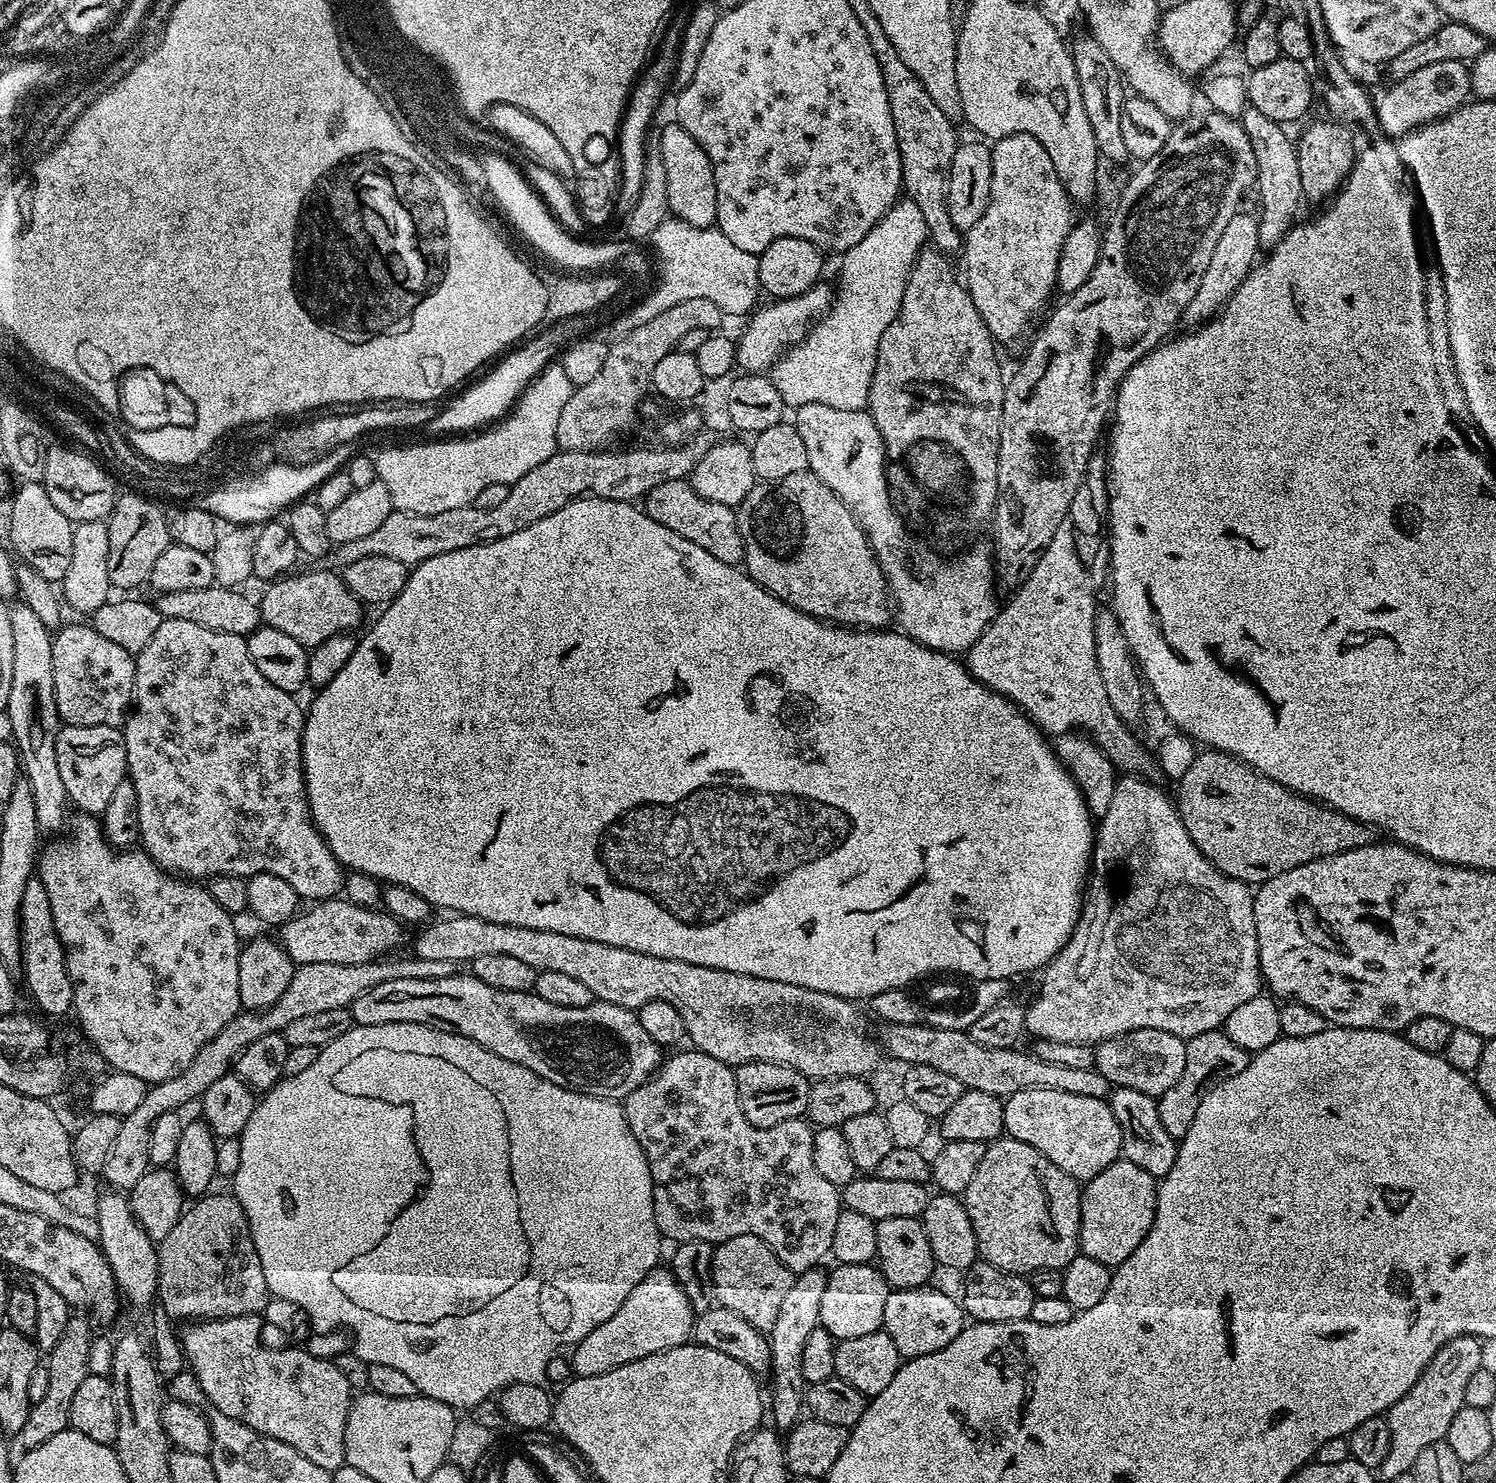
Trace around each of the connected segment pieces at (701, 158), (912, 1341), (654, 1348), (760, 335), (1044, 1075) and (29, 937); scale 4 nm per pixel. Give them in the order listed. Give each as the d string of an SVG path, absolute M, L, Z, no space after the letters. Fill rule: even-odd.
M679 122L663 125L660 128L660 149L662 162L666 165L666 198L668 210L673 217L698 228L710 228L716 223L716 187L714 186L714 170L710 158L706 158L706 150L686 134Z
M898 1288L889 1291L884 1311L883 1331L890 1334L894 1346L898 1346L901 1357L913 1360L934 1350L942 1350L958 1338L966 1326L966 1313L961 1301L947 1296L940 1288Z
M657 1266L652 1269L634 1290L630 1290L630 1298L618 1306L618 1311L598 1330L590 1330L586 1338L582 1338L571 1349L570 1359L572 1361L572 1370L576 1376L593 1376L594 1374L606 1374L611 1368L622 1366L626 1362L634 1362L638 1358L646 1358L650 1354L665 1352L671 1348L677 1348L683 1344L689 1343L693 1339L692 1327L696 1325L697 1313L692 1307L692 1303L686 1298L682 1286L672 1277L671 1271L667 1267Z
M821 282L815 284L810 290L806 290L797 296L791 296L788 300L776 300L775 302L768 302L763 306L757 307L755 311L747 317L748 329L745 330L741 336L738 336L738 343L736 345L736 362L737 365L745 373L748 374L764 374L772 368L777 360L784 355L789 348L795 347L796 344L801 344L807 338L808 332L811 331L813 325L821 318L827 316L829 308L832 306L834 299L834 292L826 286L827 283Z
M927 1022L918 1024L886 1024L883 1025L884 1040L882 1048L896 1060L901 1060L904 1066L921 1064L922 1066L934 1066L934 1070L942 1070L942 1074L951 1074L958 1078L958 1082L964 1084L965 1089L973 1088L982 1090L986 1094L994 1094L1001 1098L1007 1098L1018 1094L1018 1090L1062 1090L1062 1094L1082 1094L1082 1098L1098 1098L1108 1100L1110 1096L1110 1085L1100 1071L1094 1066L1086 1070L1077 1070L1070 1066L1057 1066L1054 1062L1046 1062L1037 1058L1029 1051L1020 1052L1019 1047L1015 1048L987 1048L978 1046L974 1038L970 1038L967 1032L958 1030L938 1030Z
M39 878L28 881L22 898L20 922L24 929L22 980L28 983L28 992L32 995L33 1002L45 1012L45 1017L69 1015L72 1012L72 983L66 970L65 950L54 928L50 898Z

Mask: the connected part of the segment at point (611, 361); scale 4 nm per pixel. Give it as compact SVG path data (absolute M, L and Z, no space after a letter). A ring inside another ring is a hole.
M689 298L687 302L678 302L678 306L670 306L670 310L662 310L658 318L650 318L646 326L638 326L630 330L622 337L613 339L608 344L606 363L602 370L591 382L586 382L586 386L576 388L573 391L570 402L562 406L562 418L558 418L558 434L556 443L566 452L595 452L609 447L608 444L615 436L620 436L632 423L638 420L638 404L642 396L652 387L652 375L654 366L666 358L666 354L677 351L682 342L682 337L690 330L706 330L711 333L720 323L726 320L725 313L721 312L710 298Z

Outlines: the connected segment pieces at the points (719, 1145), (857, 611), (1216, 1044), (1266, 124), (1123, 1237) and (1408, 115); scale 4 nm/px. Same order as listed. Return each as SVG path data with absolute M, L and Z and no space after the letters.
M699 1050L692 1052L680 1052L663 1061L656 1069L651 1080L647 1080L638 1090L634 1090L622 1101L624 1117L634 1134L638 1138L638 1146L646 1154L646 1162L650 1166L650 1178L652 1179L652 1201L654 1202L654 1218L660 1231L661 1237L672 1239L672 1242L681 1240L705 1240L713 1246L721 1244L723 1240L738 1238L742 1234L750 1234L754 1238L762 1238L774 1254L793 1274L808 1272L811 1268L817 1267L823 1256L827 1257L832 1251L834 1242L834 1226L838 1226L838 1218L842 1211L842 1192L835 1188L822 1174L814 1167L814 1142L812 1141L813 1125L807 1119L787 1120L778 1122L778 1126L759 1128L754 1126L742 1114L742 1106L738 1102L738 1082L735 1071L729 1065L718 1062L718 1058L710 1058L710 1054Z
M809 471L789 474L787 478L758 482L736 508L738 530L744 543L742 567L749 578L758 582L784 604L837 626L857 630L884 630L889 627L894 612L890 607L888 584L884 581L876 555L868 547L866 534L858 526L854 514L822 482Z
M1222 1030L1198 1034L1185 1039L1186 1067L1178 1077L1178 1082L1170 1086L1156 1101L1158 1106L1158 1119L1162 1121L1162 1127L1170 1138L1180 1141L1190 1130L1194 1122L1194 1114L1198 1114L1198 1106L1202 1098L1216 1084L1226 1082L1226 1078L1234 1078L1234 1074L1246 1070L1250 1059L1250 1053L1242 1050L1242 1046L1230 1042L1230 1038Z
M1247 105L1240 115L1241 124L1247 132L1256 164L1255 189L1258 190L1260 212L1258 211L1259 251L1269 252L1289 232L1297 221L1298 208L1303 201L1301 178L1295 143L1288 138L1283 125L1260 114L1256 107Z
M1123 1158L1087 1181L1080 1194L1080 1252L1109 1266L1126 1262L1154 1222L1157 1187L1157 1177Z
M1462 61L1431 63L1391 86L1392 90L1385 94L1384 101L1381 104L1379 101L1374 110L1375 123L1380 123L1384 131L1381 133L1388 138L1404 136L1424 124L1433 124L1435 120L1446 118L1469 103L1473 95L1472 74L1469 65Z

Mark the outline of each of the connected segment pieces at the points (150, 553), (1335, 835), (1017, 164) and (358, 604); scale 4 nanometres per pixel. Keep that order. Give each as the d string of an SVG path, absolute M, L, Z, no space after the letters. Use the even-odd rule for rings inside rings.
M143 494L132 496L117 495L116 503L108 516L108 537L110 538L110 558L108 573L112 588L136 588L147 581L154 570L154 562L162 555L162 550L169 546L168 529L169 517L159 508L155 499ZM165 514L165 517L164 517Z
M1197 751L1194 762L1190 762L1186 774L1182 774L1175 788L1176 812L1186 826L1186 834L1190 834L1194 846L1198 846L1198 850L1222 874L1249 886L1262 885L1270 878L1278 878L1278 874L1286 870L1294 870L1294 866L1361 848L1374 840L1374 832L1369 825L1360 824L1333 808L1283 788L1270 777L1263 776L1250 765L1243 764L1235 756L1228 756L1224 752Z
M1009 132L1001 135L991 145L991 150L992 173L986 214L982 214L982 218L978 218L978 222L974 222L974 226L963 237L962 280L974 302L974 310L982 314L982 322L986 322L993 340L1003 342L1018 339L1031 326L1032 319L1040 311L1045 311L1044 303L1054 293L1060 251L1074 223L1074 204L1066 194L1058 174L1054 174L1054 164L1050 162L1046 150L1042 150L1042 142L1038 142L1038 138L1030 138L1030 134L1025 132Z
M332 570L319 571L297 571L271 581L265 587L268 589L265 590L264 597L259 597L258 600L260 618L267 627L282 630L282 634L290 634L294 642L309 650L326 642L326 638L336 632L356 630L360 624L360 608L362 609L362 601L345 586L343 575Z

